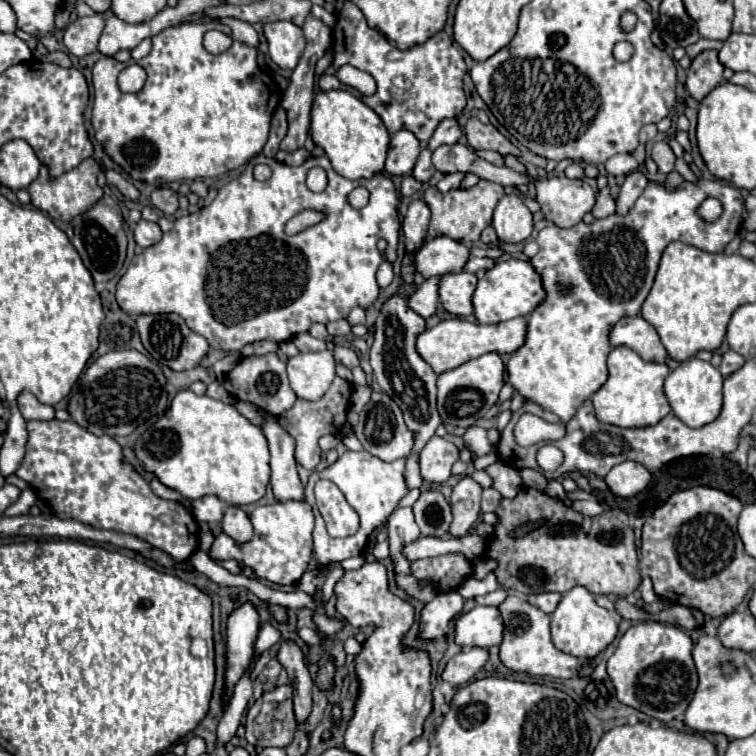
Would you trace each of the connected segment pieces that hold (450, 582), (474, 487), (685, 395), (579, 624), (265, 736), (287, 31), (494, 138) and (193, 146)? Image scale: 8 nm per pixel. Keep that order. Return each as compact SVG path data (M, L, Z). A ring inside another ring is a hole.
M446 554L428 560L416 560L412 572L420 580L428 580L438 592L456 590L468 576L472 576L472 564L464 554Z
M464 476L452 490L452 526L450 526L450 534L454 538L466 536L468 528L478 520L480 516L480 494L482 494L482 486L478 482L474 482L470 476Z
M690 358L678 364L676 370L664 380L664 394L670 402L670 408L676 418L680 418L690 428L700 428L716 420L722 410L722 374L710 362Z
M576 586L570 592L566 592L562 596L556 612L550 618L552 618L552 642L554 642L554 646L570 656L576 656L576 658L586 658L586 660L596 658L602 650L606 650L606 646L618 634L618 624L612 618L612 614L606 608L600 608L594 602L594 596L582 586Z
M276 686L264 692L246 714L246 740L252 746L286 748L296 732L292 710L292 686Z
M278 20L264 24L264 36L268 40L270 58L286 70L294 70L304 52L304 34L296 24Z
M470 118L464 126L464 132L468 136L470 146L494 152L514 152L514 156L520 156L520 150L506 136L502 136L492 124L482 124L478 118Z
M208 20L208 22L184 22L184 24L178 24L178 26L170 26L170 28L164 28L158 36L154 36L154 38L152 38L152 52L150 52L146 58L142 58L142 60L136 62L136 64L140 64L140 66L146 70L146 74L148 74L144 88L142 88L140 92L136 92L136 94L122 94L122 92L118 90L116 76L118 76L118 72L124 68L124 62L118 62L118 60L114 60L114 58L100 58L100 60L96 62L96 66L92 68L92 86L94 86L94 74L96 74L94 108L92 108L92 128L94 128L94 136L96 136L96 140L102 144L104 152L106 152L116 164L120 164L120 166L124 168L124 172L128 172L134 180L140 180L140 182L146 182L146 184L156 184L156 180L158 180L158 182L164 182L164 180L172 180L172 176L176 176L176 182L180 182L180 180L182 180L182 182L194 181L196 178L220 176L220 174L224 174L224 172L228 172L228 170L232 170L232 168L238 168L238 166L246 164L252 156L256 156L256 154L264 148L264 144L266 144L266 140L268 140L268 130L270 130L270 120L272 120L272 114L270 114L270 112L274 112L274 110L278 108L278 104L280 104L280 92L278 92L276 84L272 82L272 78L270 78L268 74L264 74L264 72L258 68L258 64L256 64L256 50L250 48L250 46L246 46L246 44L242 44L242 42L232 42L232 46L230 46L224 54L218 54L218 56L206 52L206 48L202 46L202 36L204 36L204 32L208 32L208 30L220 30L220 32L224 32L224 34L230 34L230 28L228 28L228 26L224 26L224 24L220 24L220 22L214 22L214 20Z

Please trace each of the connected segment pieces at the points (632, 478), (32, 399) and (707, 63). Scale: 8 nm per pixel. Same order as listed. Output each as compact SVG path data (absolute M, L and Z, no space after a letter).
M622 462L616 464L608 474L606 474L606 484L612 494L630 498L642 492L650 484L650 472L638 464L638 462Z
M20 392L16 402L24 420L52 420L54 418L54 408L40 404L38 398L30 392Z
M702 52L692 60L692 66L686 72L686 90L696 102L700 102L710 90L714 90L722 82L722 72L724 66L718 62L718 52Z

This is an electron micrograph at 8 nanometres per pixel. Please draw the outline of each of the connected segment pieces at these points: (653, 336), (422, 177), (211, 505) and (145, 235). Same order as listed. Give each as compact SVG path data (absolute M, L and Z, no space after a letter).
M642 316L622 318L610 332L610 344L628 346L634 352L638 352L638 356L642 356L644 360L664 362L668 356L658 332Z
M428 148L422 150L420 156L418 156L418 160L416 160L416 166L414 166L414 170L412 170L412 176L414 176L418 182L422 182L422 184L428 184L428 180L430 180L432 174L434 174L434 166L432 166L430 156L432 156L432 152L430 152Z
M202 496L198 500L190 502L192 512L198 522L202 524L218 524L224 516L224 502L218 500L216 496Z
M140 220L134 228L134 238L136 238L136 244L140 248L150 248L154 244L160 242L162 238L162 230L156 222L148 222L148 220Z

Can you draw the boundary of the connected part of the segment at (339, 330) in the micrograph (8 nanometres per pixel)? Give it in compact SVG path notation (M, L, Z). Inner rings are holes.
M348 320L330 322L326 328L328 328L330 336L350 336L350 324L348 324Z

